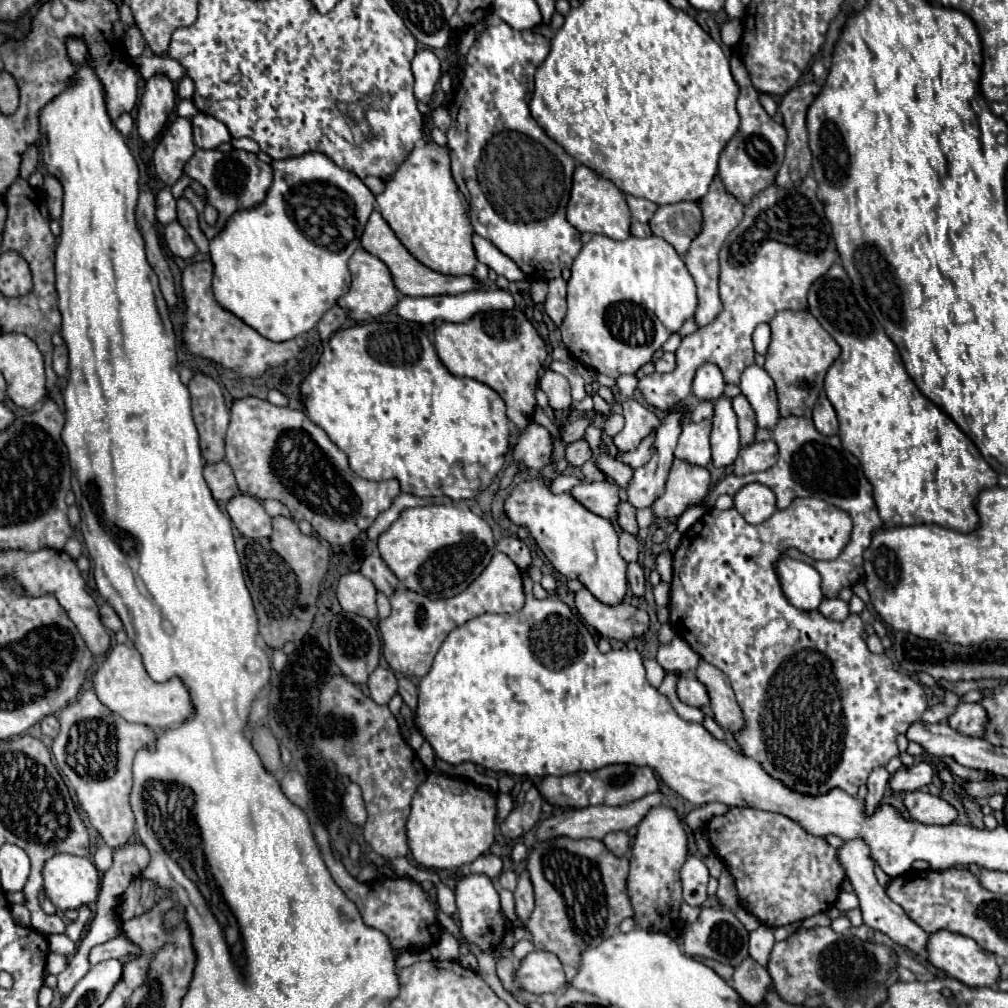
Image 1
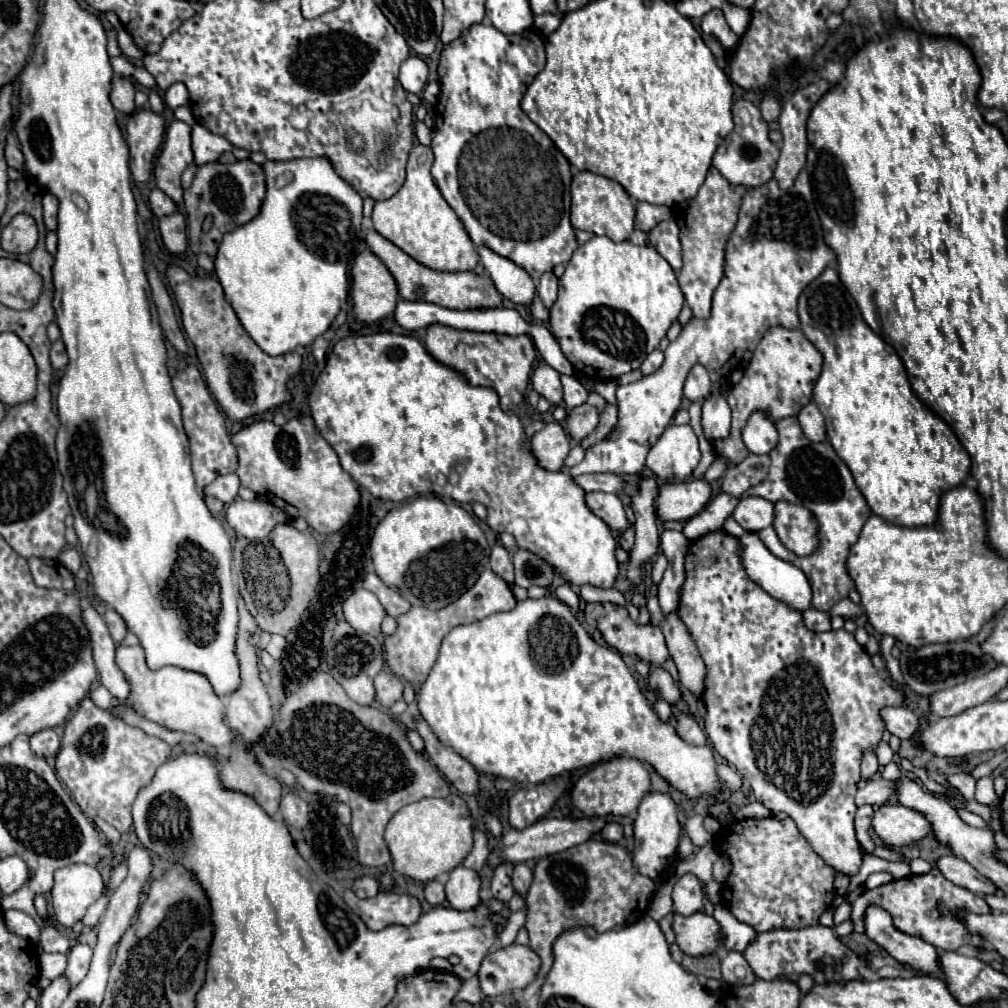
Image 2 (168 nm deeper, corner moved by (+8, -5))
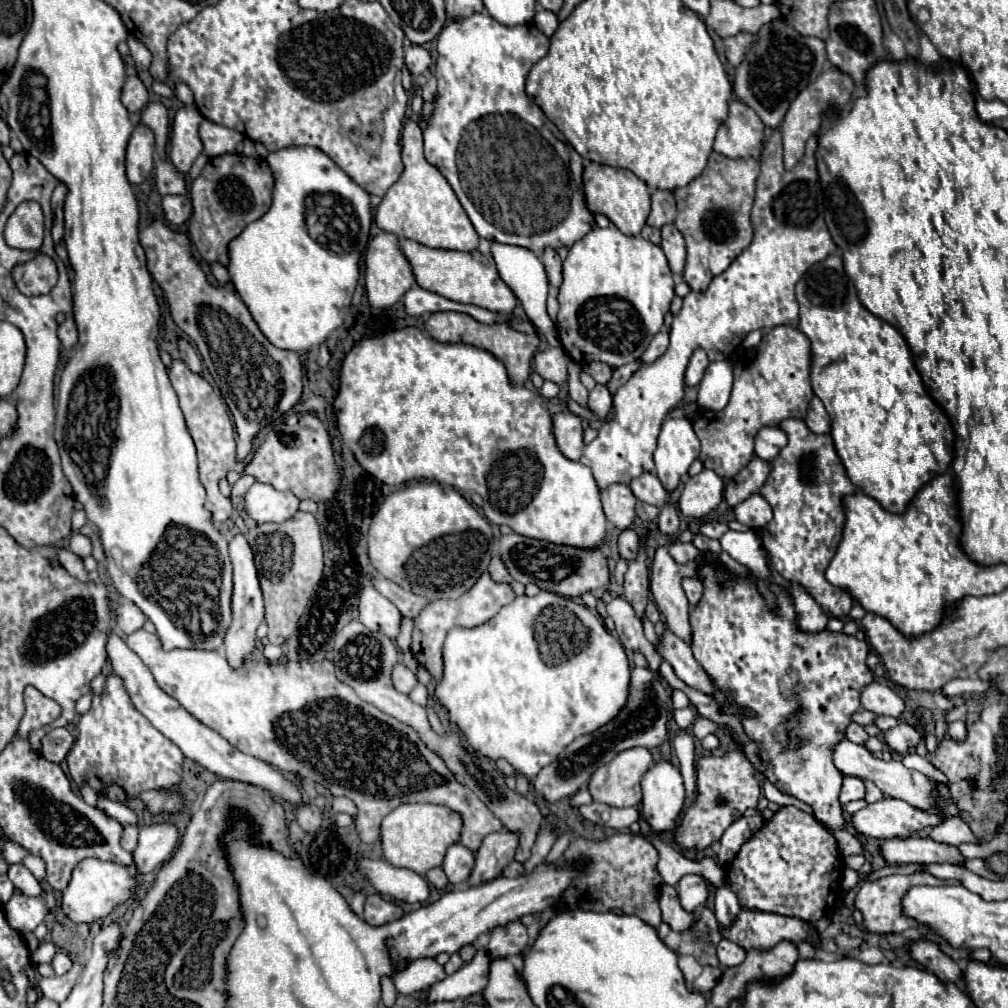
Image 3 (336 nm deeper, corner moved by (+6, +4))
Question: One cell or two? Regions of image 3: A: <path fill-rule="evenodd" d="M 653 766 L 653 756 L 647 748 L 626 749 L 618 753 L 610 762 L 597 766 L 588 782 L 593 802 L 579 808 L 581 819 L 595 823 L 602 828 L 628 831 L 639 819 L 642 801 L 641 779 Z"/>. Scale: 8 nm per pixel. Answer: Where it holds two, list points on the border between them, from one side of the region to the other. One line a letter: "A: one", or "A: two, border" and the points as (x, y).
A: two, border (593, 802), (603, 802), (621, 807), (635, 805), (639, 807)

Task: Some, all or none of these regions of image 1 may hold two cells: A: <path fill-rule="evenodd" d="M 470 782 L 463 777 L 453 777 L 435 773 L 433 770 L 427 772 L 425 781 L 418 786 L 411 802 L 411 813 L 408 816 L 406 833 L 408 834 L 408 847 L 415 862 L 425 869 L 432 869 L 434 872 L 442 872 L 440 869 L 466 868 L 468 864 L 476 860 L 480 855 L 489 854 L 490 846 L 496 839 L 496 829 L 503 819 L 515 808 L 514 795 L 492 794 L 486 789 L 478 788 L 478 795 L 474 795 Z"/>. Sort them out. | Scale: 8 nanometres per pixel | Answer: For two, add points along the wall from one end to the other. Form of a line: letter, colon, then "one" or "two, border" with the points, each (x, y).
A: two, border (497, 794), (497, 809), (497, 824)

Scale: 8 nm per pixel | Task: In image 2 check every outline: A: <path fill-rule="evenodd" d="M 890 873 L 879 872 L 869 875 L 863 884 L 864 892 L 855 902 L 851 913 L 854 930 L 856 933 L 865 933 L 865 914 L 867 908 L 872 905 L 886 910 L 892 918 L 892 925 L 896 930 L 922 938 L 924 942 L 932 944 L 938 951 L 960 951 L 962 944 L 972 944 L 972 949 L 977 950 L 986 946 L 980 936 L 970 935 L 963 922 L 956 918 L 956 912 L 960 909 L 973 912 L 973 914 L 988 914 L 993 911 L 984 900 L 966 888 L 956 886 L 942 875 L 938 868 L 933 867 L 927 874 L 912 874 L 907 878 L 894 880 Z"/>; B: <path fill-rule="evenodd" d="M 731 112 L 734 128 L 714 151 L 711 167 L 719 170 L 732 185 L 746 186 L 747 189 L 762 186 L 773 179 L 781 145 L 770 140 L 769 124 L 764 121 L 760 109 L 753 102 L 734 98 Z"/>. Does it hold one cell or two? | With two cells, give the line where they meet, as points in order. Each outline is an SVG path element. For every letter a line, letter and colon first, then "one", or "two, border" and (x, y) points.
A: two, border (892, 879), (871, 889), (865, 889)
B: one

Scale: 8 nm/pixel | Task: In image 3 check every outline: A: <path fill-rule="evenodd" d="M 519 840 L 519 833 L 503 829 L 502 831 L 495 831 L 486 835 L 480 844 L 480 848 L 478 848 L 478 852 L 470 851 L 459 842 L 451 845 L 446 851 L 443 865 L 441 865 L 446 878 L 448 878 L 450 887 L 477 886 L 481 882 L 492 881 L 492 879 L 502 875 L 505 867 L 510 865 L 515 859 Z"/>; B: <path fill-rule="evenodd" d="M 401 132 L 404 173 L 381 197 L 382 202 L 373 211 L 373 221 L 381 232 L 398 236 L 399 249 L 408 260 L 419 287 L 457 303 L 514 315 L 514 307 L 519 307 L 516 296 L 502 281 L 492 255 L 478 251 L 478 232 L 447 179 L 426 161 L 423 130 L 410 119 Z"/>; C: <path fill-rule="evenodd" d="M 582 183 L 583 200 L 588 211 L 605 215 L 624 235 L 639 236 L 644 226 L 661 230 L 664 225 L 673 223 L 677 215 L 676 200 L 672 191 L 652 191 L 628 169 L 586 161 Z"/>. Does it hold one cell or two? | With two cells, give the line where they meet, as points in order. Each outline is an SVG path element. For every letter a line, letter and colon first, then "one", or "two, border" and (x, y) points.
A: two, border (475, 852), (473, 868), (466, 884)
B: two, border (399, 238), (409, 238), (432, 248), (467, 252), (477, 250)
C: two, border (652, 191), (649, 197), (650, 208), (645, 221), (647, 225)

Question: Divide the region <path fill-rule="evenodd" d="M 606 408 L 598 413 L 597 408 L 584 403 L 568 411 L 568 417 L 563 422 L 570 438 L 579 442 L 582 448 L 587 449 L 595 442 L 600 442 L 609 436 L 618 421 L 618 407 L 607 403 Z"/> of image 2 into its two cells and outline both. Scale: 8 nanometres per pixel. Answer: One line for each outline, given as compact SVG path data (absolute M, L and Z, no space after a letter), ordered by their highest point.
M588 403L572 408L567 414L568 417L563 424L569 437L576 442L587 438L599 424L600 413L597 408Z
M607 403L605 407L606 408L604 408L600 414L597 428L595 428L594 432L588 435L587 438L584 438L584 440L579 442L582 448L590 448L590 446L595 444L595 442L600 442L600 440L603 440L606 436L609 436L611 430L613 430L613 427L616 425L616 421L618 421L617 405Z

